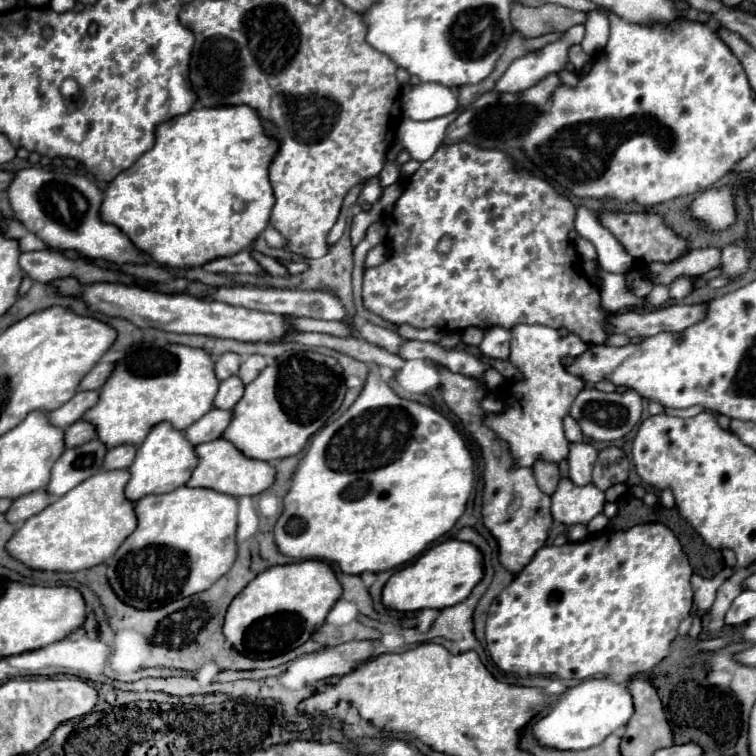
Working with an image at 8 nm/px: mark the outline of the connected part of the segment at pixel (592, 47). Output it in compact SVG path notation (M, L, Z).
M600 10L586 12L586 36L582 40L582 50L586 54L598 54L606 46L608 34L610 34L608 16Z

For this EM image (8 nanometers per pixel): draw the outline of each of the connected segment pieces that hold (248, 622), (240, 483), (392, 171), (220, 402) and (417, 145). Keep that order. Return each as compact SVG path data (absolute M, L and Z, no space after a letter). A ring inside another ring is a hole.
M322 560L272 566L258 574L230 604L224 636L248 658L272 658L302 646L326 620L342 590L336 572Z
M224 438L198 444L196 454L198 454L198 466L192 478L188 480L188 486L194 488L212 488L216 492L224 492L232 496L254 496L268 490L276 480L276 468L270 462L246 458L232 442Z
M386 162L382 172L380 172L380 180L382 180L382 186L388 186L392 182L398 182L398 176L400 176L400 170L398 170L398 164L396 162Z
M230 376L220 382L220 390L216 394L214 406L222 410L232 410L242 396L244 396L244 382L240 382L238 376Z
M456 110L454 114L448 114L448 116L442 116L442 118L434 118L434 120L426 120L426 122L416 122L416 120L406 118L398 126L396 138L410 152L410 156L414 160L424 162L438 150L438 146L444 140L448 124L454 122L456 116L460 113L461 111Z

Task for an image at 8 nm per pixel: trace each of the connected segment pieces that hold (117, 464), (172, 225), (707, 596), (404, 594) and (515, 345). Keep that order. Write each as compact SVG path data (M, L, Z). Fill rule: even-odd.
M132 444L114 446L106 454L104 468L106 470L122 470L122 468L128 468L128 462L132 462L132 458L136 458L136 446L132 446Z
M250 106L192 108L156 128L156 144L144 152L134 166L120 172L104 192L100 216L116 224L142 252L170 268L194 268L214 258L246 250L268 226L276 202L268 180L268 166L278 152L278 140L268 136L260 114Z
M724 568L720 570L720 574L716 574L714 578L702 578L698 574L692 574L692 590L694 590L694 600L698 604L698 614L702 616L704 612L708 612L714 604L716 598L716 590L720 588L720 584L730 578L734 572L734 568Z
M446 540L434 544L414 562L398 570L384 586L382 602L388 608L412 612L422 608L448 608L464 602L474 586L484 578L484 558L476 546L460 540Z
M520 324L512 332L510 362L522 370L524 380L510 386L506 396L508 410L502 414L488 414L486 424L510 444L514 464L530 468L538 458L548 462L560 462L568 456L568 440L564 436L562 418L570 412L576 394L586 386L578 376L572 376L562 366L564 356L580 356L588 344L576 334L560 338L554 328L542 324Z

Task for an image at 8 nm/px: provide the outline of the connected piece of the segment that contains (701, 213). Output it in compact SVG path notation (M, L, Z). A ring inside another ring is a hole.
M732 188L706 190L690 204L690 214L704 222L706 230L726 230L736 218Z

